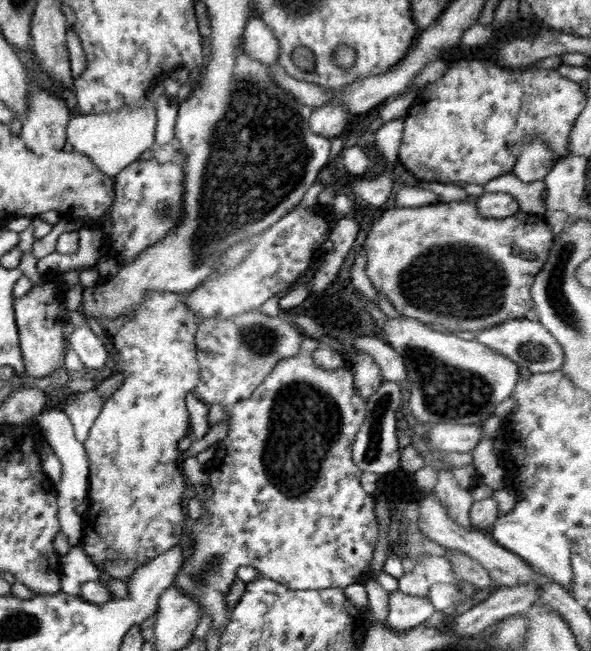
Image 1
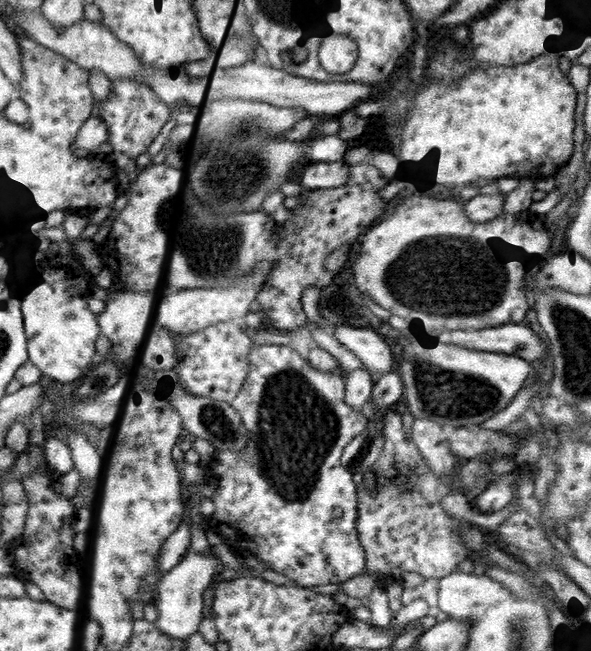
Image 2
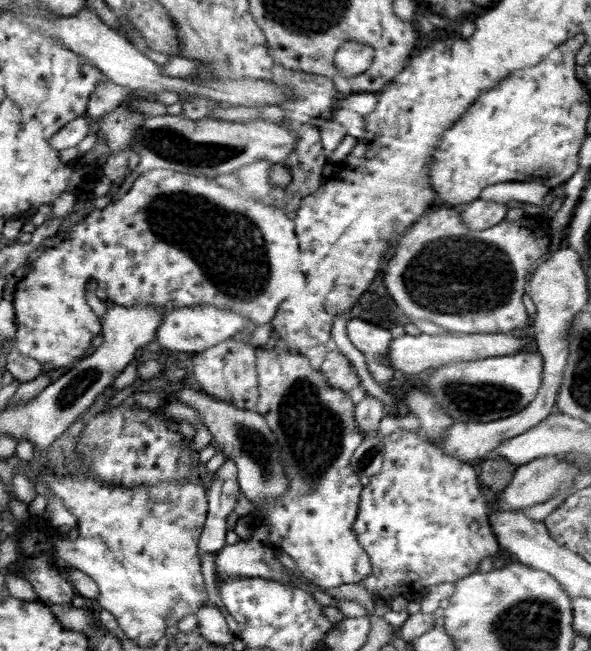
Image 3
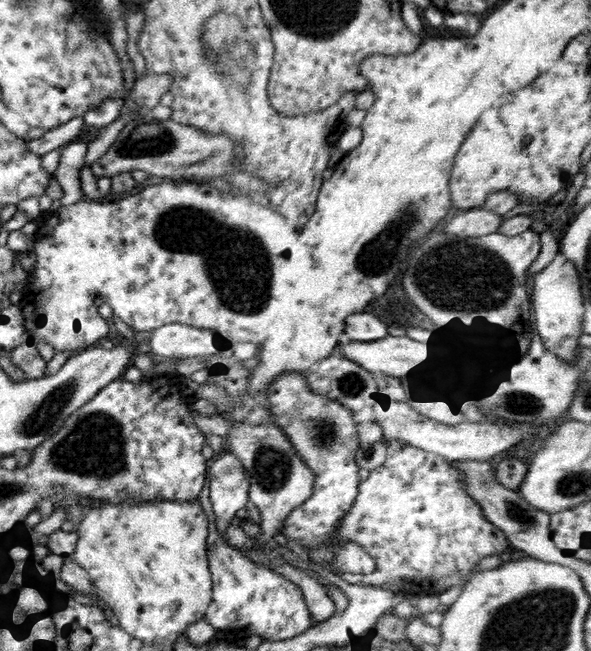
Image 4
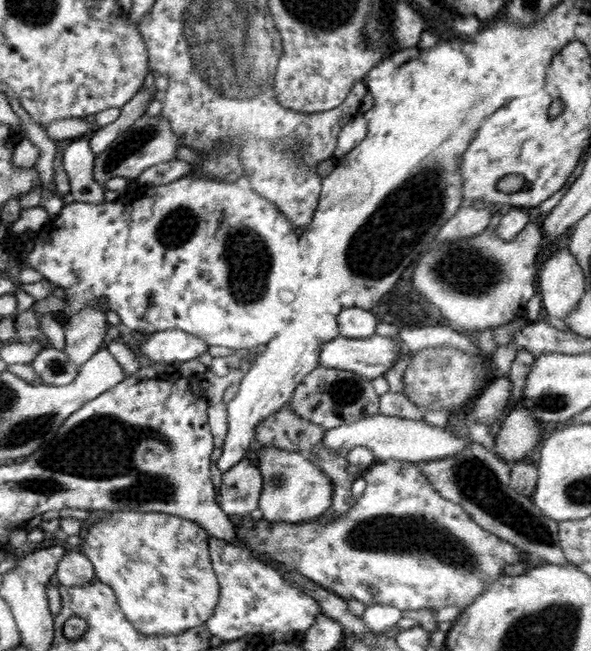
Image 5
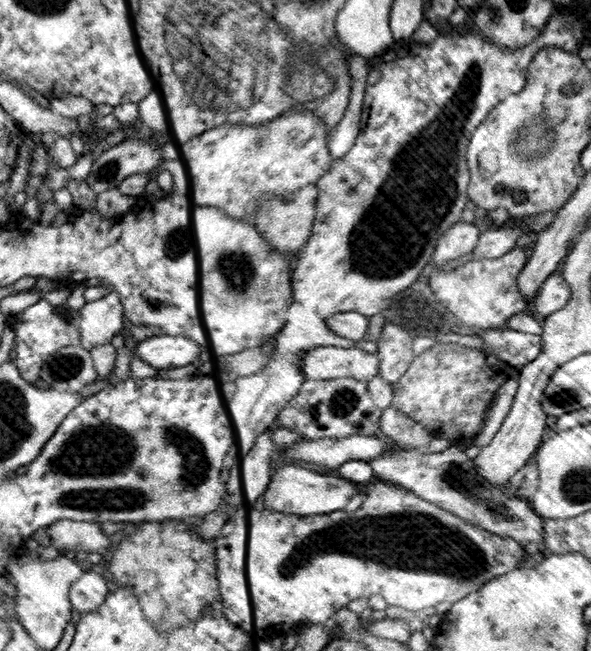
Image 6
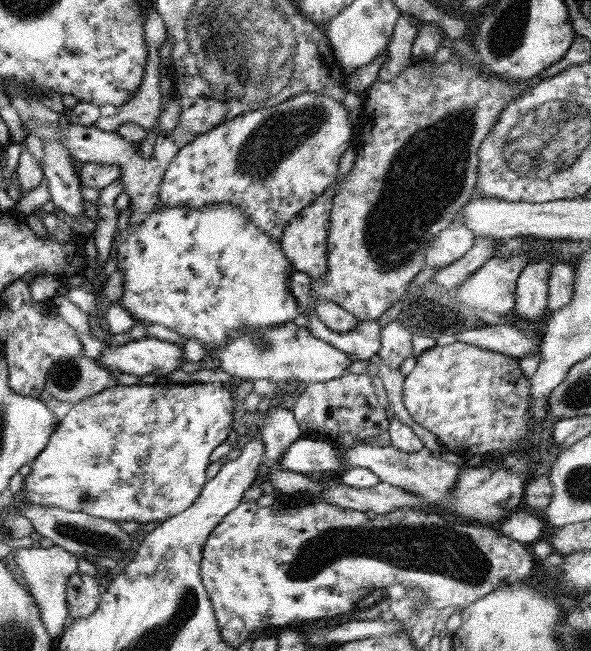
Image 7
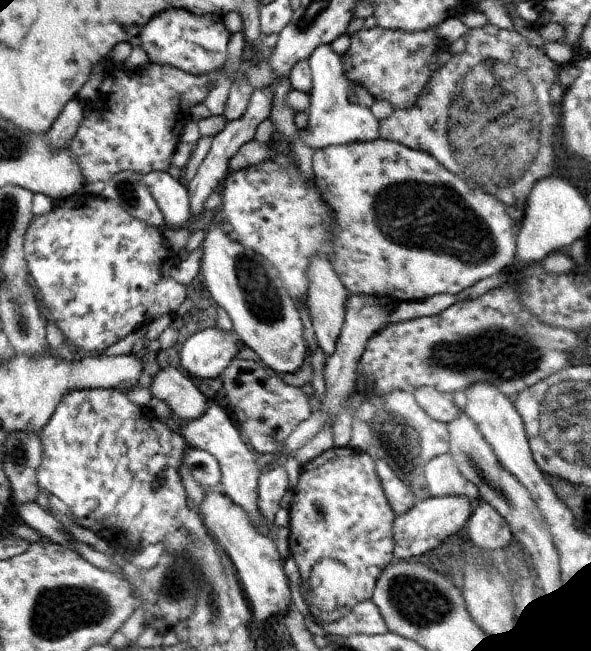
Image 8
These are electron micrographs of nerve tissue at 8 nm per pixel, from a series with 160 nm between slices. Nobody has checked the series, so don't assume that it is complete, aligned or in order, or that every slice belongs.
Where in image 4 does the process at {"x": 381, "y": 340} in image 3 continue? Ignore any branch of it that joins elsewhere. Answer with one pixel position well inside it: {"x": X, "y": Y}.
{"x": 361, "y": 327}

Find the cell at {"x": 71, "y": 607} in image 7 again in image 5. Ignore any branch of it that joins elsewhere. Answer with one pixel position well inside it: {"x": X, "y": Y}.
{"x": 75, "y": 570}

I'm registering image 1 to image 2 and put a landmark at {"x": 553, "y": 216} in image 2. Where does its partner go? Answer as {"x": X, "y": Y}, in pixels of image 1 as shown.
{"x": 557, "y": 217}

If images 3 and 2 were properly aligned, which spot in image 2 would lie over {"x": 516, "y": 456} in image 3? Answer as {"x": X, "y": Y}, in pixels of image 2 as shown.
{"x": 510, "y": 455}

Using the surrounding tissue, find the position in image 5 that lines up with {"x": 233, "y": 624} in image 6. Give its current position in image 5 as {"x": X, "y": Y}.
{"x": 220, "y": 631}

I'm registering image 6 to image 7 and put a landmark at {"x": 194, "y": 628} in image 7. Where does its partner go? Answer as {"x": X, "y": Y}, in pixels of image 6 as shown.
{"x": 219, "y": 627}

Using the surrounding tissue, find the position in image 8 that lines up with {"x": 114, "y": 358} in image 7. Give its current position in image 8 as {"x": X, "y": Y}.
{"x": 167, "y": 191}

